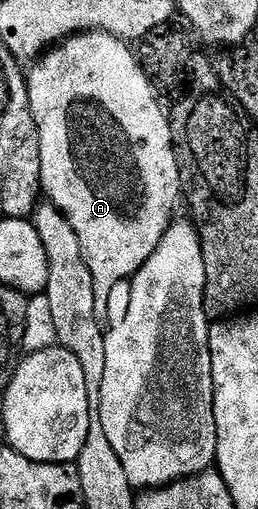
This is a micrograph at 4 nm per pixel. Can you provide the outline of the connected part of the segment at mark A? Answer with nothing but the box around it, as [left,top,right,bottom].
[29,30,179,314]

